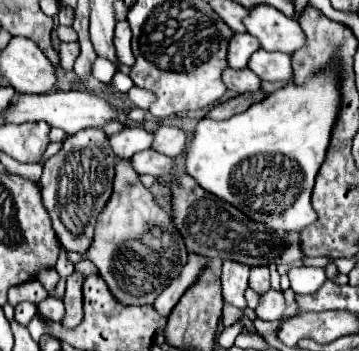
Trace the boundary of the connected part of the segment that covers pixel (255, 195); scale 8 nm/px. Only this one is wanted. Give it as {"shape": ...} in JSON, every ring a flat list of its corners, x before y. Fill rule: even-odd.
{"shape":[[338,56,332,58,318,74,306,78,304,84,286,84,280,90,272,92,258,104,252,104,246,112,236,114,228,120,208,120,202,118,192,134,192,140,186,148,186,172,210,194,234,204,250,216,250,220,268,226,274,232,290,234,300,232,312,222,316,222,316,212,310,204,314,178,326,158,326,150,330,144,332,128,336,124,342,92,340,92,340,70,342,60]]}

